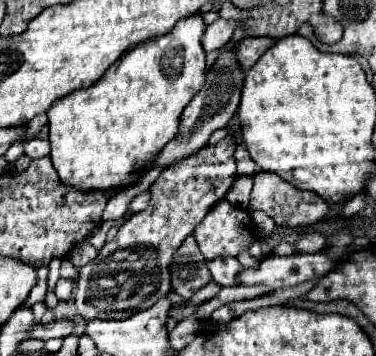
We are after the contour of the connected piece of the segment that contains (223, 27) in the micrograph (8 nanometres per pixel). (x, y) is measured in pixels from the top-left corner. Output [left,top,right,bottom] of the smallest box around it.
[203,18,237,52]

